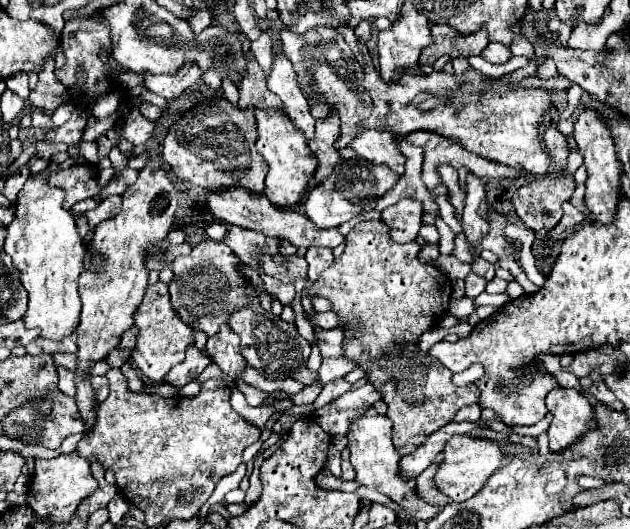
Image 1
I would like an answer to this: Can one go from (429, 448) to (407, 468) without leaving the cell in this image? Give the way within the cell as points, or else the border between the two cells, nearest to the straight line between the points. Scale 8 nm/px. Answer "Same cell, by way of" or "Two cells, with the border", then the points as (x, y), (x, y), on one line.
Same cell, by way of (409, 467)

